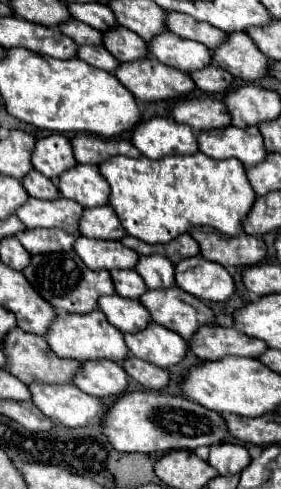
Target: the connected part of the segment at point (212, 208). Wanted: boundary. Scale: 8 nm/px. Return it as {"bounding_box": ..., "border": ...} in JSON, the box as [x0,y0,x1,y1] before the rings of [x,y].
{"bounding_box":[99,153,257,243],"border":[[[203,153],[197,155],[171,155],[165,157],[163,161],[157,159],[129,159],[129,157],[117,157],[117,159],[109,159],[109,163],[101,163],[99,165],[101,175],[109,181],[111,185],[111,199],[109,205],[113,205],[121,225],[125,227],[125,231],[137,239],[143,239],[145,243],[169,243],[171,239],[187,233],[191,227],[213,227],[217,231],[221,231],[223,235],[237,235],[243,229],[243,221],[249,215],[257,193],[253,191],[249,179],[247,179],[247,171],[243,167],[241,161],[237,159],[227,159],[227,161],[215,161],[209,159]]]}

